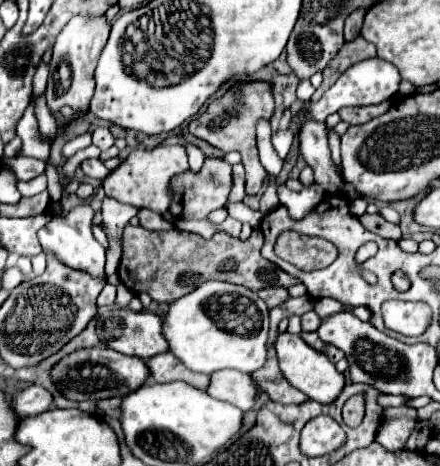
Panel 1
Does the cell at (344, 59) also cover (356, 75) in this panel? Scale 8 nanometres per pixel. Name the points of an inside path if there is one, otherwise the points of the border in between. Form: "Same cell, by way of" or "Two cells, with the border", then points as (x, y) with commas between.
Two cells, with the border (310, 104), (317, 103), (347, 68), (367, 58), (374, 58), (376, 55)

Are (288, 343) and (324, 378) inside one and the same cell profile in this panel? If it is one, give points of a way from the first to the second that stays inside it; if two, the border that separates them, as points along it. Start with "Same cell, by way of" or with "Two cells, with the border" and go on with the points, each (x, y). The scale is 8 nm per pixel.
Same cell, by way of (299, 368)

